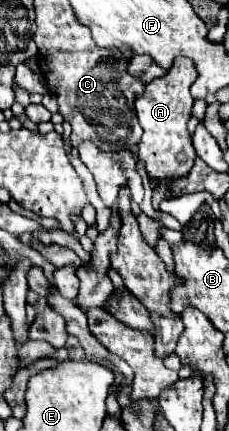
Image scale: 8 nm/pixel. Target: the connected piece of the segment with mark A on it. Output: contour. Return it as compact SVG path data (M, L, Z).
M176 57L172 69L164 77L150 81L144 93L138 95L134 101L138 121L144 129L142 139L138 143L138 159L144 161L146 171L152 179L184 177L194 165L196 151L192 147L186 123L192 115L194 99L190 95L190 85L196 77L198 73L194 69L194 63L188 57Z

